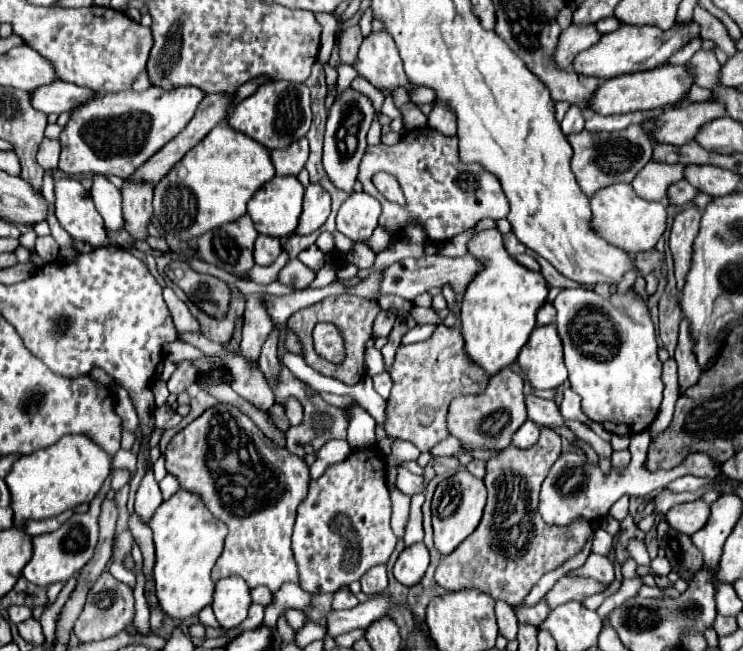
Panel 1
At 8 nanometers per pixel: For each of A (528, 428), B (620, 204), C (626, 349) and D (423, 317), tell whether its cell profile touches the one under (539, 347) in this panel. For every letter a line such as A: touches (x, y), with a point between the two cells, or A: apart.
A: apart
B: apart
C: touches (562, 350)
D: apart

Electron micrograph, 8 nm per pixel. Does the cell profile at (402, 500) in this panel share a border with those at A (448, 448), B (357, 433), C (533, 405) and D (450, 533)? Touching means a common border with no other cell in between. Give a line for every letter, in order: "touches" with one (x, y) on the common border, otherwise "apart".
A: apart
B: apart
C: apart
D: apart

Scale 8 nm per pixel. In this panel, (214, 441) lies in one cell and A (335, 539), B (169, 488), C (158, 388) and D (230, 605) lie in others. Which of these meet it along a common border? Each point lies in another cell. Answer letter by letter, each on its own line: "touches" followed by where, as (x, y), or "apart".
A: touches (292, 533)
B: touches (175, 477)
C: apart
D: touches (238, 576)

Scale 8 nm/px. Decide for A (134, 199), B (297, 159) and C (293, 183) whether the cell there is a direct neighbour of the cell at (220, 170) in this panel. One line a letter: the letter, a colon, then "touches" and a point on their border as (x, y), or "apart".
A: touches (152, 202)
B: touches (271, 162)
C: touches (255, 192)

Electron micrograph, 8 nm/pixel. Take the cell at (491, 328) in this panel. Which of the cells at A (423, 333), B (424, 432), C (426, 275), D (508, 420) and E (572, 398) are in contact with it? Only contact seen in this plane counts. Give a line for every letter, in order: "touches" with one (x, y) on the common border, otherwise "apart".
A: apart
B: touches (468, 357)
C: touches (474, 275)
D: touches (499, 372)
E: apart

